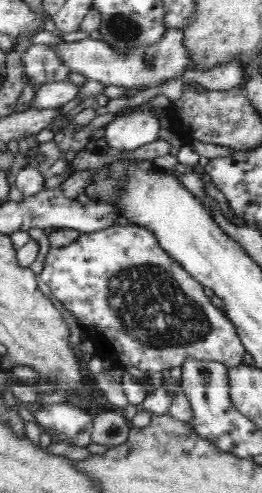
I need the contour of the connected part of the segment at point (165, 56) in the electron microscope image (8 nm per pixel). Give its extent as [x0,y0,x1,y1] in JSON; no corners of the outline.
[53,28,189,90]

